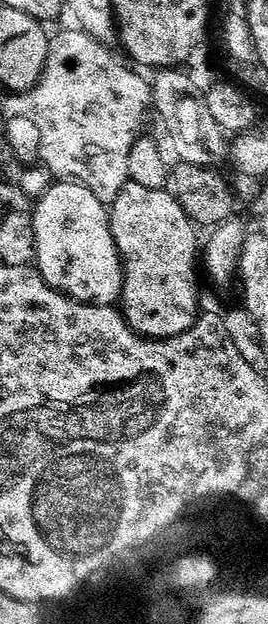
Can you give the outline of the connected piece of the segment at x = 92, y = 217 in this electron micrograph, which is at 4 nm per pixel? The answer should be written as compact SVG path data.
M62 178L48 184L42 194L34 197L31 229L35 243L33 264L39 270L39 277L49 287L69 298L79 300L82 304L114 305L118 301L119 291L123 289L123 265L119 262L119 251L113 242L108 205L101 198L97 198L93 190L75 180Z

